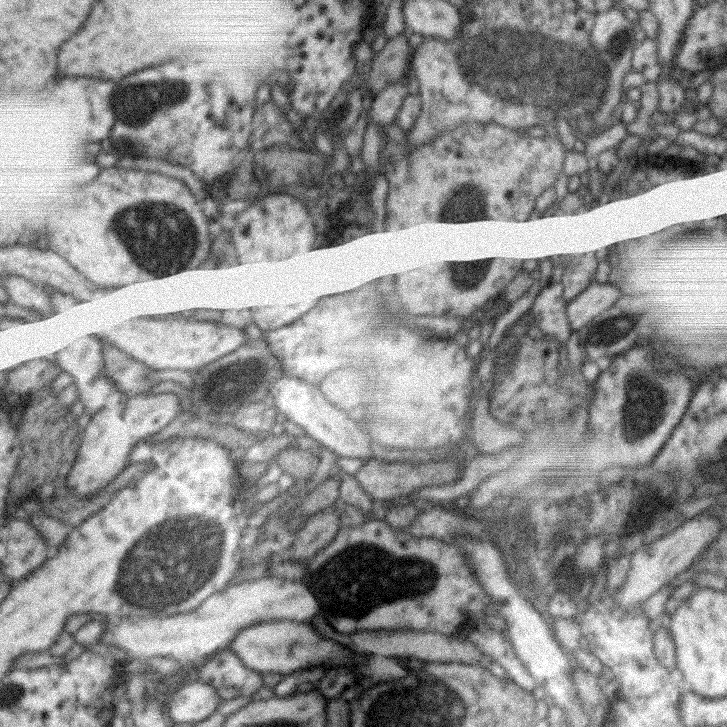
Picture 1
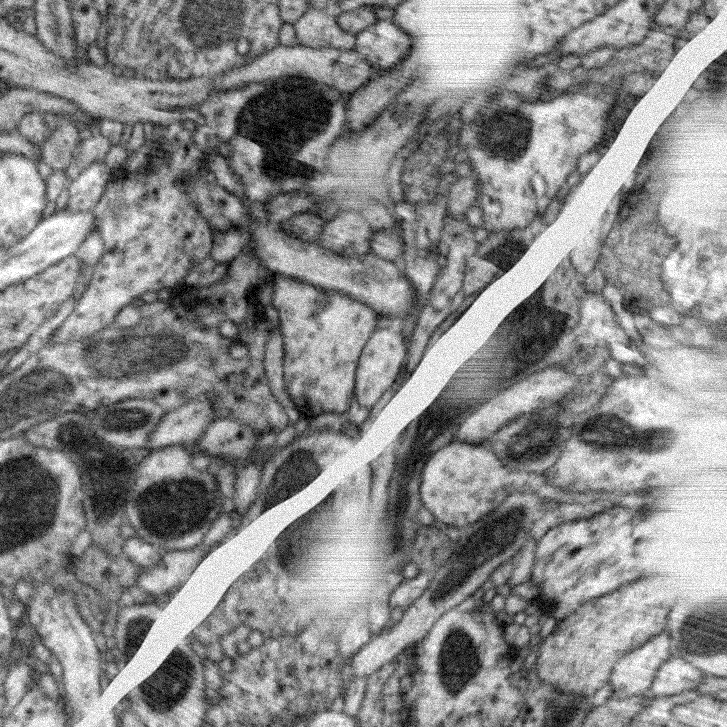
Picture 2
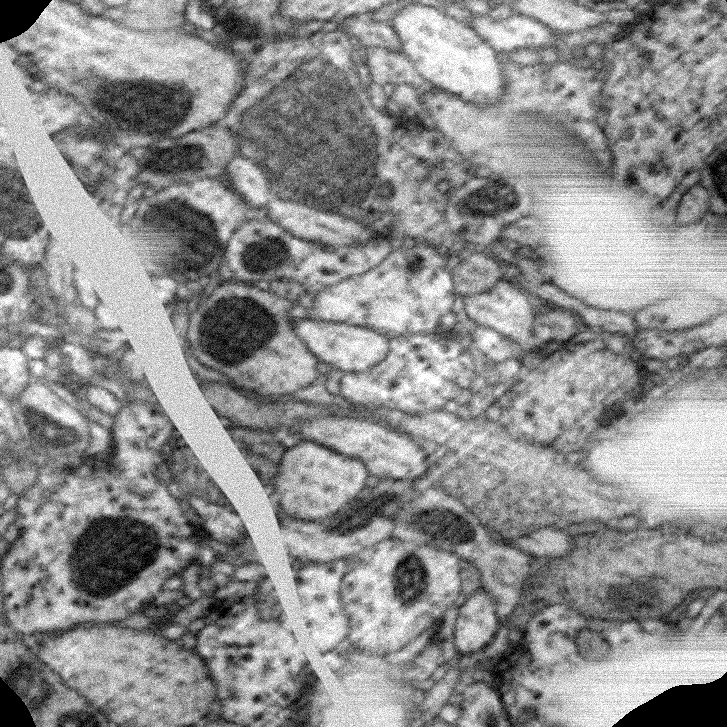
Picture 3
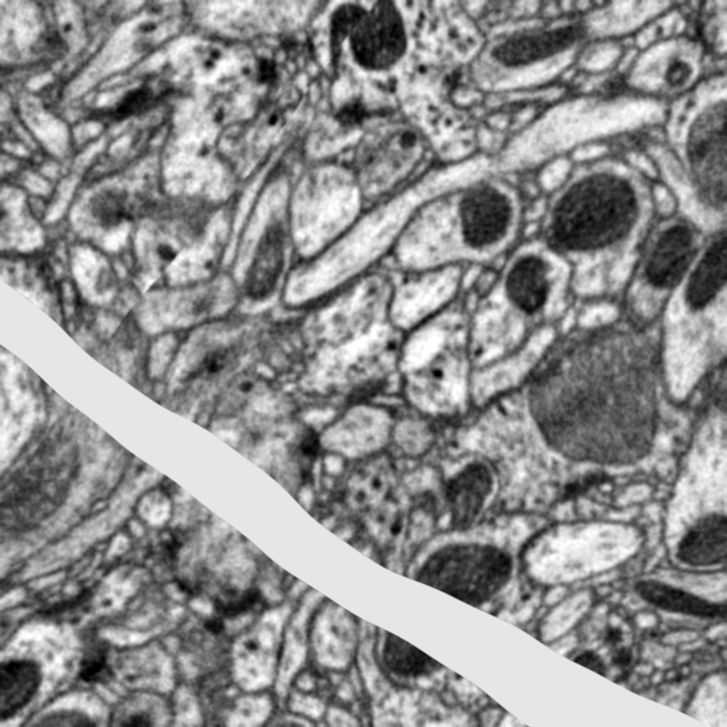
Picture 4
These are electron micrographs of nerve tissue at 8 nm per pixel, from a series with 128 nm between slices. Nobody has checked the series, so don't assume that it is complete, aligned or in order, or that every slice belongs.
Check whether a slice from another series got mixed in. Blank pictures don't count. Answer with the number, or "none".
none

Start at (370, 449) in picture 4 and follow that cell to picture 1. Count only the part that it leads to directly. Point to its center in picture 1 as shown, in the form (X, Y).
(380, 481)

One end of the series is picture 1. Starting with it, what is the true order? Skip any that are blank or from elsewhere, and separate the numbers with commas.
1, 2, 3, 4

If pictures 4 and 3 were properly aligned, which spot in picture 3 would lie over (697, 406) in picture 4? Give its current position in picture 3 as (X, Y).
(259, 48)

